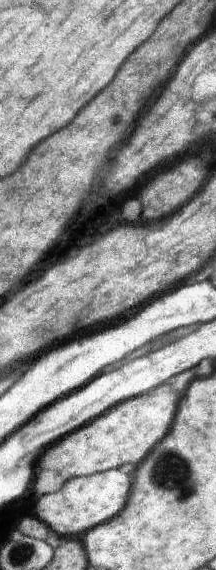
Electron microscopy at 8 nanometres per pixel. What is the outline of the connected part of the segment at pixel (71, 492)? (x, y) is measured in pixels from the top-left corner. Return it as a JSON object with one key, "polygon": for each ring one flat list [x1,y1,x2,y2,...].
{"polygon":[[111,469,95,476,77,477,67,480,55,493,46,494,37,501,36,514,52,528,58,536,79,536,112,521,129,504,133,492,134,474,121,469]]}

